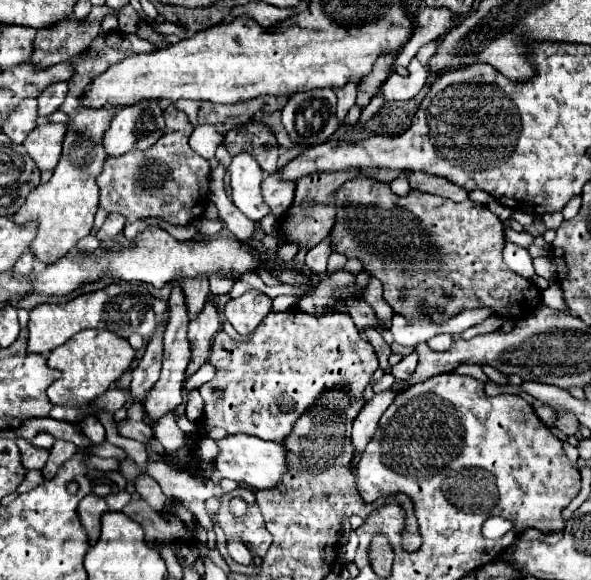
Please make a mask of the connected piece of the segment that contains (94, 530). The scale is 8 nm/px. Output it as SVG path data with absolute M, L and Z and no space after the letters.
M86 495L78 505L78 517L80 517L82 527L88 533L88 543L90 545L96 545L96 541L100 537L100 517L106 511L108 511L108 505L98 495Z

